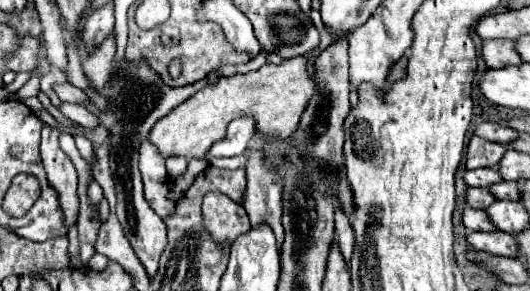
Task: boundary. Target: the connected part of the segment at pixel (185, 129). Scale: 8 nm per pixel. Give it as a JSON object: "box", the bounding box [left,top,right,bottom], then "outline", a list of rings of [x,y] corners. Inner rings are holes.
{"box":[149,56,315,158],"outline":[[[299,56],[285,60],[279,66],[265,64],[257,72],[219,78],[217,84],[199,90],[175,110],[171,110],[165,118],[161,118],[149,134],[151,142],[159,148],[163,158],[205,158],[211,144],[225,138],[229,122],[247,114],[255,118],[257,136],[267,138],[267,134],[275,134],[275,138],[291,138],[291,134],[297,130],[303,108],[307,106],[311,94],[315,94],[313,72],[305,66],[305,62],[307,58]]]}

